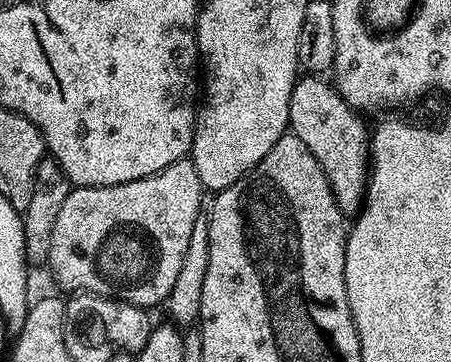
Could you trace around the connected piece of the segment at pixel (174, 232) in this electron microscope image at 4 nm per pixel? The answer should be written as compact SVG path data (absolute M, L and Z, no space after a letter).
M189 158L176 161L156 174L136 181L128 181L120 185L107 187L74 187L64 197L64 206L56 216L56 225L52 228L52 245L48 249L48 268L54 274L54 279L66 290L66 293L85 293L87 295L102 295L106 299L118 299L122 303L131 303L137 307L154 309L154 306L165 304L172 293L172 285L176 285L176 276L180 274L180 265L184 265L184 253L188 253L188 241L192 241L192 225L196 225L196 217L203 214L202 195L204 188L196 173L193 162Z

